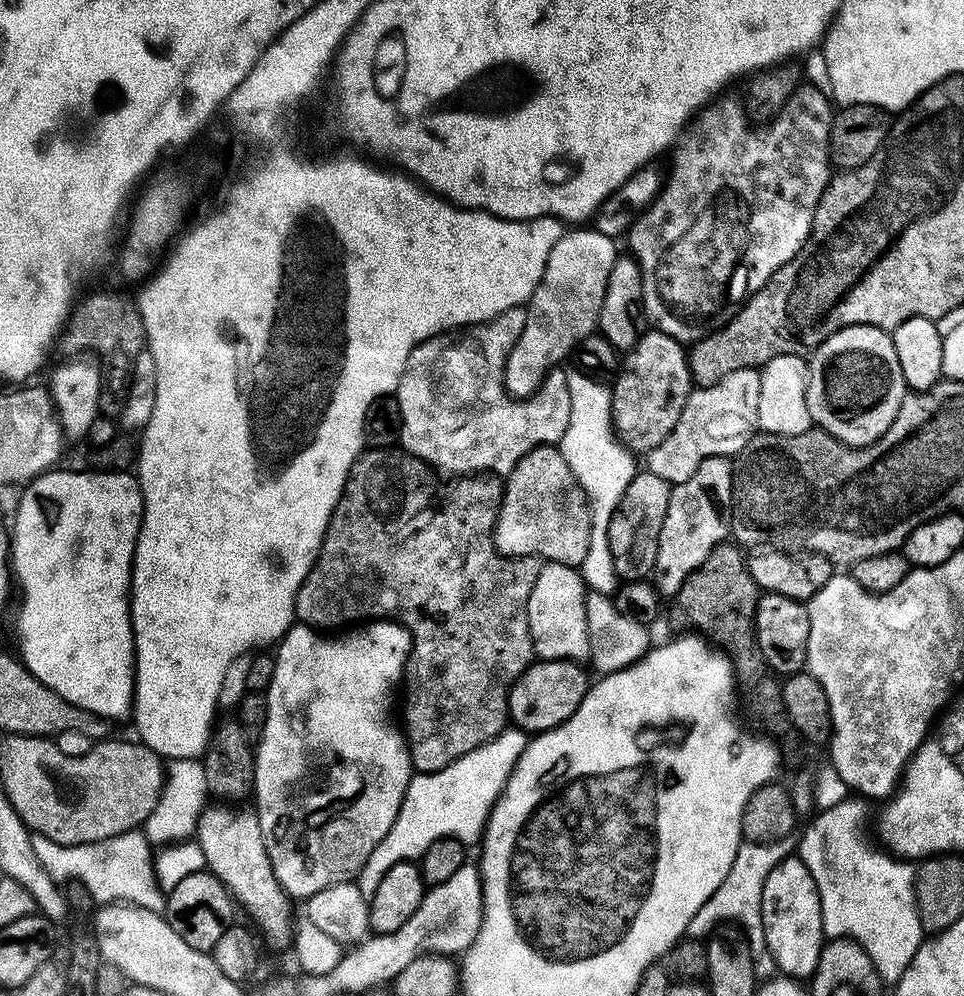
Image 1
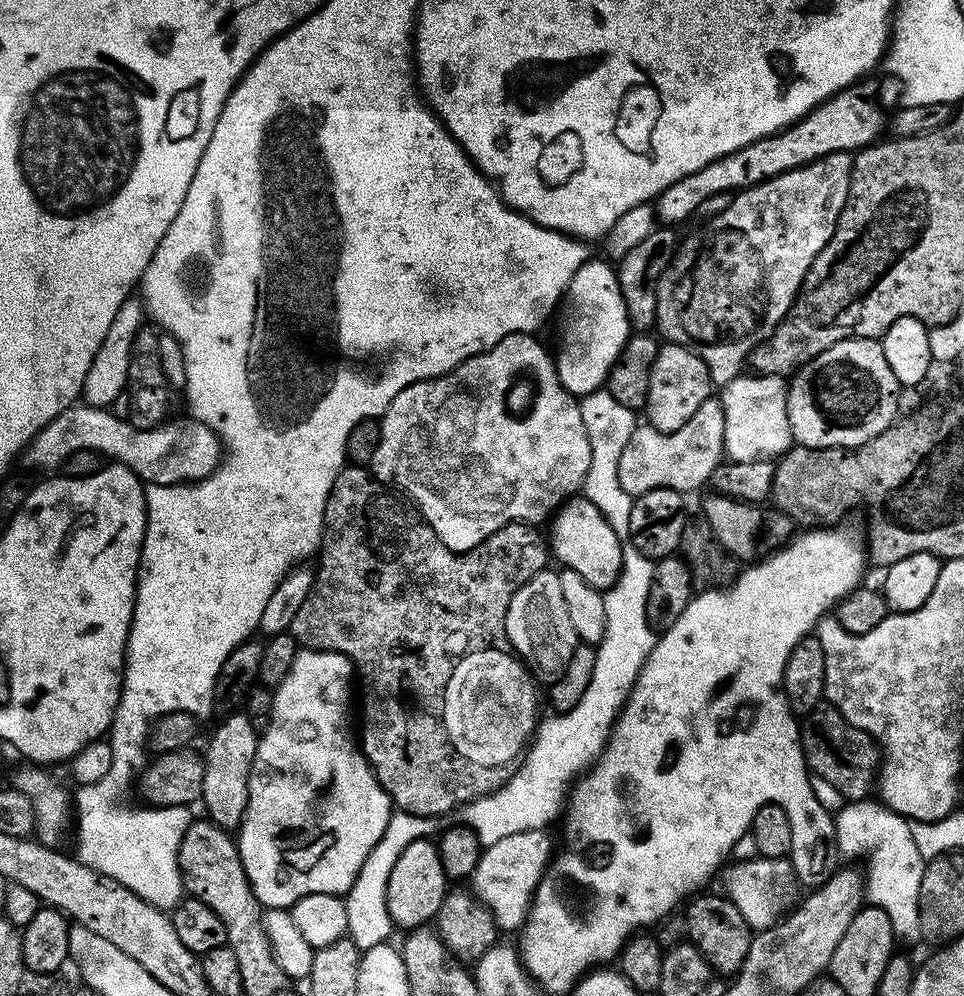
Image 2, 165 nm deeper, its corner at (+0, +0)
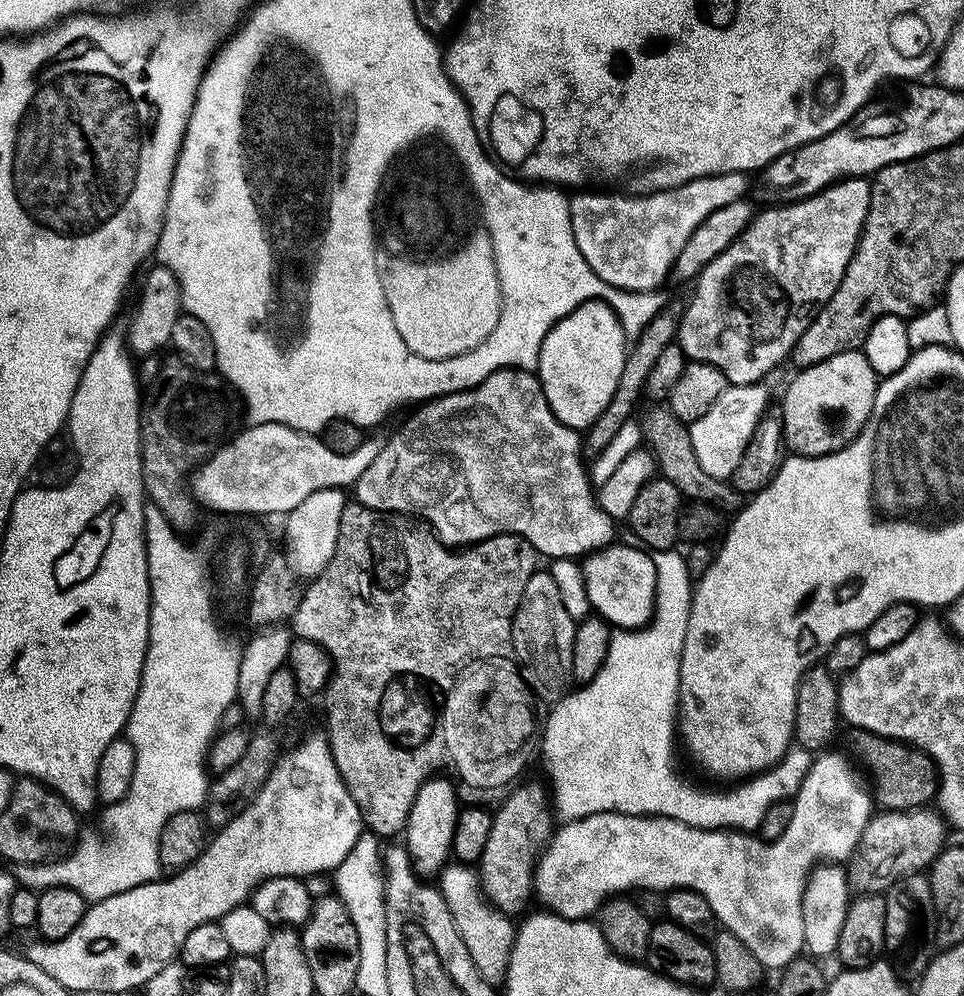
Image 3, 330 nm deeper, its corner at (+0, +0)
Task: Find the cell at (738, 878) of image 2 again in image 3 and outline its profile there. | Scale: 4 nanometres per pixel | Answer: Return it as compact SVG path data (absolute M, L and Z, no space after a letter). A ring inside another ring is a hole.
M833 750L825 751L815 757L812 768L806 774L802 786L796 792L794 803L792 804L792 817L790 826L777 840L767 841L756 834L749 834L744 830L721 830L719 828L695 828L689 824L683 824L677 820L671 820L668 816L624 816L620 812L599 812L583 816L580 820L570 820L561 823L553 831L546 847L539 853L538 859L534 864L534 896L541 900L543 907L547 911L555 912L556 915L564 917L566 920L582 920L591 917L596 909L605 900L615 897L617 894L628 894L631 888L649 888L652 892L667 893L669 890L677 888L689 888L691 892L702 894L710 906L710 910L716 915L717 921L727 931L732 932L758 958L758 962L763 964L765 969L783 970L790 961L797 959L804 948L804 931L802 930L802 896L804 894L804 884L808 880L808 874L821 862L847 862L856 855L856 849L860 847L862 830L866 830L868 821L874 815L874 796L871 791L860 788L860 776L852 769L853 761L847 755L839 756Z

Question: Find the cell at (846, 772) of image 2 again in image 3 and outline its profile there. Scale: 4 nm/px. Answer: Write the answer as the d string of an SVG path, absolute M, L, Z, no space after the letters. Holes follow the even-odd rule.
M852 730L848 740L852 743L851 755L868 767L868 772L876 783L874 800L881 809L889 812L910 812L913 808L922 808L935 801L938 787L936 763L919 748L863 730Z

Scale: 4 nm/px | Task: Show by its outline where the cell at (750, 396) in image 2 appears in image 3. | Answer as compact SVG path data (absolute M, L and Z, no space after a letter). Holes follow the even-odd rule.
M762 384L728 385L707 414L689 425L691 446L707 474L725 481L734 474L749 438L756 432L758 422L767 411L770 401L764 387Z

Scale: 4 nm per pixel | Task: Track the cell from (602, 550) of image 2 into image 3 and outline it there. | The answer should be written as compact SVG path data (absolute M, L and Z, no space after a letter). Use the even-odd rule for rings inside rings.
M613 542L606 548L598 548L583 557L582 567L586 578L586 594L590 594L592 612L620 630L643 628L652 618L656 603L656 562L643 547L631 548L628 544Z

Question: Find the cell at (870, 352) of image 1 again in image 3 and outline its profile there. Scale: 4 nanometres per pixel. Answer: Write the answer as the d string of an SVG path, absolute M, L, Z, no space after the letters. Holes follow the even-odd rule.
M863 351L839 352L817 364L799 369L800 372L788 384L784 392L784 442L797 456L828 456L848 447L857 434L866 426L874 406L874 394L878 377Z

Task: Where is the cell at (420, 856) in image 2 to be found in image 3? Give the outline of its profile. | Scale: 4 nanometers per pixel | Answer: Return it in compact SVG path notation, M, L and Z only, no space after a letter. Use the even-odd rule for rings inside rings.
M436 774L425 780L414 798L414 806L410 806L408 821L402 833L402 844L408 850L412 869L421 878L439 877L452 856L454 822L458 818L461 805L458 803L457 785L452 785L442 777L443 775Z

